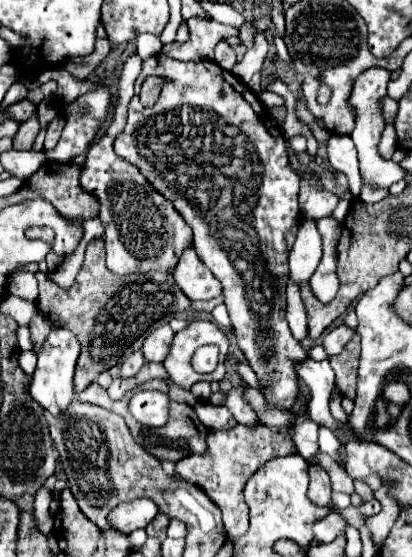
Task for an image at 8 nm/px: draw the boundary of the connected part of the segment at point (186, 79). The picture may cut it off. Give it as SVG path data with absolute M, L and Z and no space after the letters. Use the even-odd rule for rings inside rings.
M153 56L149 60L143 62L141 74L135 82L135 96L129 104L129 118L127 118L127 126L125 130L117 136L115 140L115 152L117 156L121 156L123 160L127 160L129 164L137 166L139 172L147 178L147 182L159 192L163 194L175 208L177 212L183 216L183 220L193 228L193 248L199 254L199 258L203 260L203 264L215 274L215 278L221 282L223 286L223 296L225 296L225 306L229 310L229 316L233 320L233 332L237 336L237 344L243 350L245 358L251 362L251 368L255 370L261 386L265 388L265 392L269 394L269 400L281 408L281 410L289 410L297 398L297 374L293 368L293 362L299 362L303 358L307 358L307 352L301 348L301 344L297 340L293 340L287 320L285 320L285 288L287 288L287 276L289 276L289 264L287 264L287 256L289 250L295 242L299 224L301 224L301 210L297 204L297 194L299 194L299 182L301 178L297 176L297 172L289 166L287 160L287 148L285 148L285 138L281 136L281 130L277 126L273 126L273 120L269 120L269 112L267 108L259 102L259 98L251 92L251 88L247 84L243 84L235 74L223 70L219 64L215 64L213 60L197 60L197 62L181 62L181 60L173 60L169 56ZM141 74L159 74L171 80L171 84L165 84L161 90L159 100L155 102L155 106L145 108L139 102L139 88L141 88Z

